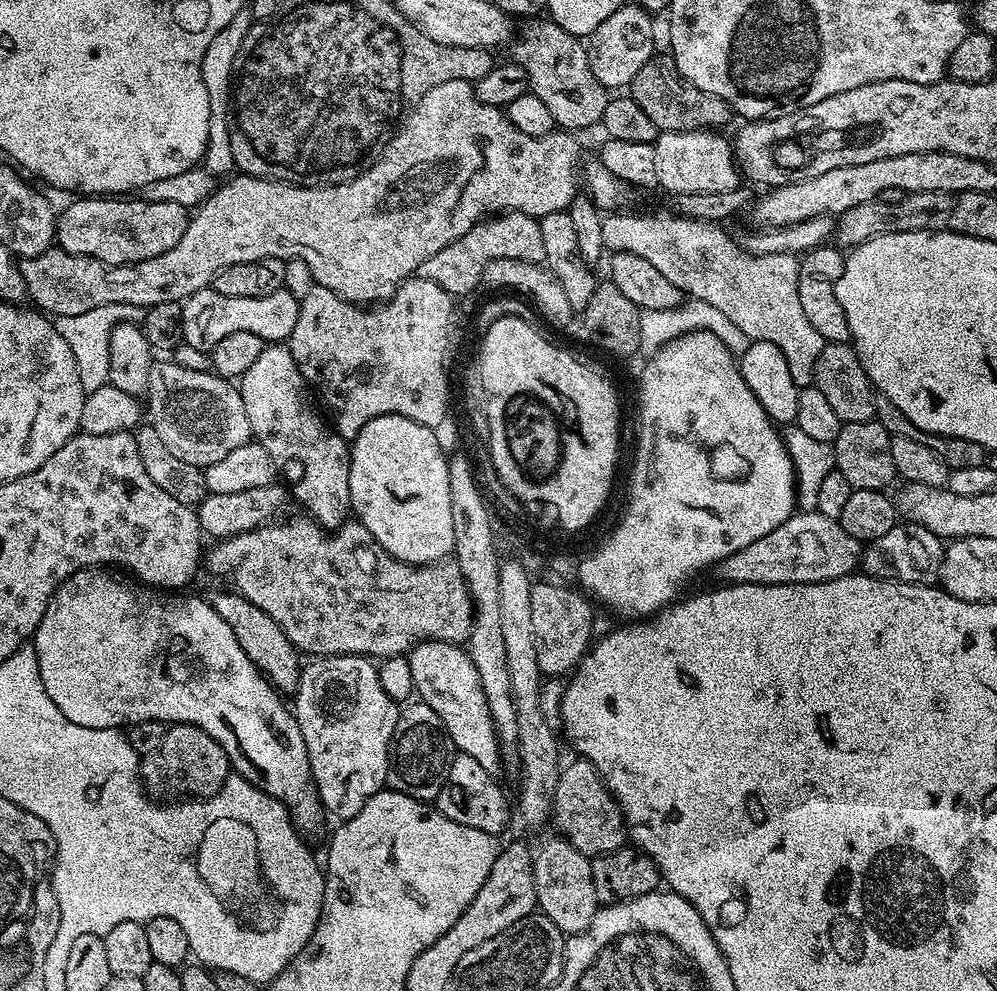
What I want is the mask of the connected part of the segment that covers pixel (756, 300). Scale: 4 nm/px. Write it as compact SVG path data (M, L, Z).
M608 214L602 219L602 242L605 249L609 253L629 252L630 254L638 254L640 258L646 258L646 262L650 262L650 266L655 266L658 271L667 278L669 282L674 282L674 286L678 286L678 290L685 296L694 300L704 300L710 306L714 306L714 310L722 310L722 314L726 314L726 318L730 318L730 322L734 322L734 326L738 326L742 330L742 334L748 336L749 341L761 340L762 342L774 342L774 346L778 346L778 350L782 350L782 354L786 357L786 362L790 365L790 375L794 377L794 382L801 388L809 387L816 379L816 363L818 362L826 341L822 338L822 334L818 334L818 330L814 330L812 325L806 318L806 313L802 310L802 302L798 299L798 270L800 269L799 259L793 253L783 252L782 254L774 254L773 252L750 252L747 247L735 244L726 233L723 232L721 225L716 222L707 220L689 220L676 214L674 218L669 219L664 216L624 216L628 214Z

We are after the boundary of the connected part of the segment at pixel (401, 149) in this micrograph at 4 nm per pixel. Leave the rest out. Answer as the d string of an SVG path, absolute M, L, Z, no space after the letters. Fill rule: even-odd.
M467 80L442 82L442 86L434 86L434 90L426 90L426 94L422 94L422 98L416 103L416 107L407 113L406 119L395 129L395 132L391 139L383 145L383 148L385 147L384 153L361 176L356 176L353 180L344 180L341 184L316 184L313 188L307 188L304 185L307 183L304 182L270 180L266 176L246 176L243 174L236 174L225 179L221 183L225 184L221 188L219 185L212 195L189 215L186 234L182 234L182 238L178 238L178 243L170 250L166 250L166 254L158 254L158 258L146 258L137 264L109 266L89 256L75 256L66 250L62 250L59 246L51 246L44 253L38 254L37 257L21 259L19 261L20 273L24 279L24 285L28 288L28 296L30 300L36 303L33 305L39 311L51 314L53 317L65 316L66 314L83 314L85 310L94 310L94 306L106 306L107 304L129 304L135 308L147 310L158 306L158 302L183 302L187 300L198 290L209 287L212 279L220 271L226 270L226 266L234 266L238 262L258 262L258 258L278 258L282 261L301 260L306 262L306 266L310 266L317 284L321 284L323 288L334 290L342 300L361 306L372 306L377 302L390 299L400 287L401 282L419 273L422 262L426 262L426 258L434 258L434 254L438 254L438 250L450 246L450 242L454 242L462 234L466 234L466 230L470 230L474 225L479 224L489 214L521 212L539 218L551 212L563 212L573 200L577 199L576 163L580 160L580 148L576 145L575 138L572 137L575 135L564 130L553 130L544 136L522 134L522 130L518 130L518 126L514 126L508 121L507 111L482 102L476 96L475 87Z

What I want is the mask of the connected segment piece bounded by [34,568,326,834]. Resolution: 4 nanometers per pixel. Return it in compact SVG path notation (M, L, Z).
M81 568L66 582L60 584L60 589L52 595L52 600L48 603L46 614L42 618L42 622L36 628L34 637L34 647L36 649L36 657L38 658L38 670L42 674L42 686L46 686L46 694L50 694L50 702L54 702L54 706L58 706L58 710L62 710L62 714L66 714L66 718L70 718L70 722L74 722L78 726L90 726L91 728L118 728L123 729L129 724L136 724L140 720L160 720L166 726L174 724L193 724L202 730L206 730L206 734L210 734L210 738L214 738L214 742L218 742L218 746L222 746L222 750L226 750L228 755L228 763L231 771L237 776L246 778L254 787L262 789L266 794L270 794L275 800L281 800L284 807L288 809L289 816L292 817L293 824L301 833L309 834L308 832L316 832L323 826L326 821L326 813L323 804L320 802L320 795L316 789L316 783L312 780L312 771L310 770L310 762L306 754L306 742L302 742L302 730L298 726L293 709L288 708L283 704L281 697L278 695L275 688L269 684L268 679L254 666L254 662L250 662L250 658L246 658L246 650L242 650L242 646L238 646L238 638L234 638L234 630L230 630L230 626L226 626L226 622L222 622L222 618L218 618L218 610L214 610L211 603L207 599L204 600L200 596L184 596L188 594L169 594L164 590L157 590L151 586L145 586L139 582L133 582L131 579L119 580L116 576L111 576L111 571L97 570L96 568Z

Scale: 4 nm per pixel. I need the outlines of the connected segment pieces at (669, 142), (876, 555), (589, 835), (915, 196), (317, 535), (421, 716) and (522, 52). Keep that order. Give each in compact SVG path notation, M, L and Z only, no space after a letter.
M716 130L661 132L655 142L656 184L669 194L714 194L741 187L734 144Z
M898 522L882 538L874 538L863 545L859 567L863 575L879 580L897 580L903 584L937 583L940 563L944 557L946 544L939 536L926 530L920 524Z
M575 758L563 765L560 769L558 786L552 795L550 805L551 815L556 815L556 824L561 828L563 839L572 841L577 850L589 858L595 858L604 853L614 852L616 849L623 849L626 844L626 829L624 826L624 814L620 811L619 804L612 799L612 793L604 785L604 780L598 774L598 770L589 760Z
M910 192L899 198L881 198L862 202L862 206L854 206L841 214L834 224L834 244L841 250L857 248L862 242L870 242L870 238L878 238L882 234L906 234L907 232L927 232L940 230L948 223L948 215L952 209L954 196L950 192Z
M301 514L292 516L289 520L277 519L275 522L263 524L261 528L255 528L249 532L243 532L237 536L220 538L215 541L212 549L206 552L206 568L209 568L216 576L232 576L231 587L246 597L254 606L262 606L278 626L282 626L286 638L301 653L313 652L313 657L321 656L367 656L369 658L387 658L389 656L404 656L411 649L412 645L421 640L445 640L451 644L463 645L467 641L472 629L472 595L466 586L466 578L462 578L462 570L451 559L445 558L434 564L407 564L398 558L391 556L388 551L366 530L366 526L359 520L352 518L341 525L335 531L325 531L317 524L312 516Z
M408 702L400 708L400 717L394 726L392 744L388 747L388 783L394 792L401 792L415 800L435 801L448 777L454 749L451 740L440 725L438 714L422 702Z
M532 18L511 41L511 63L526 70L531 95L542 98L546 110L550 110L553 125L564 130L592 128L604 119L604 111L610 99L609 89L594 78L590 70L590 58L585 41L581 37L562 30L551 18Z

